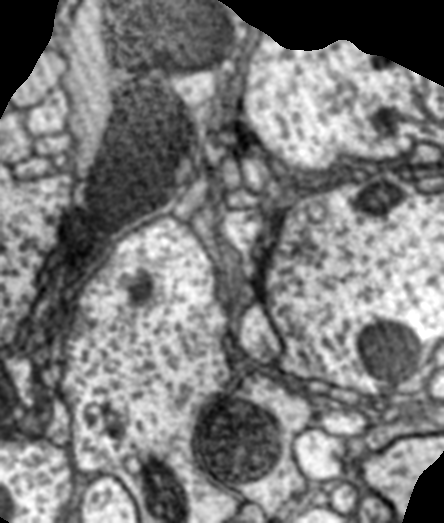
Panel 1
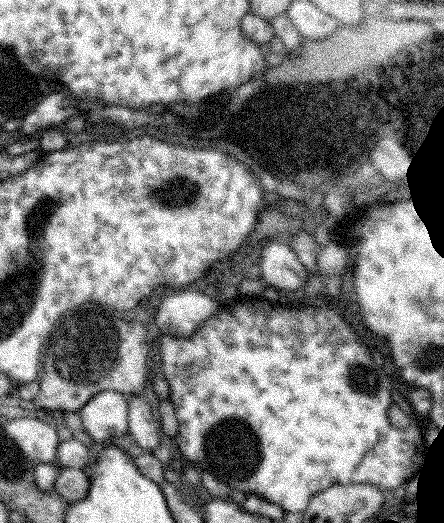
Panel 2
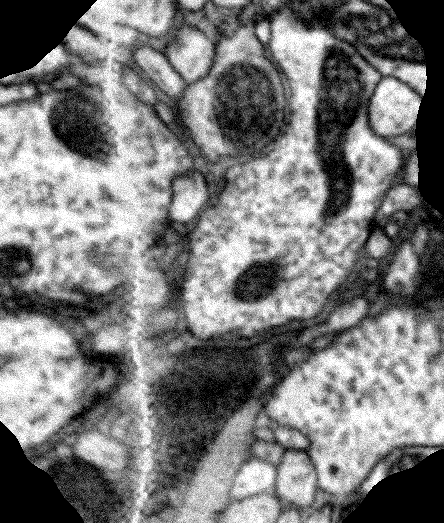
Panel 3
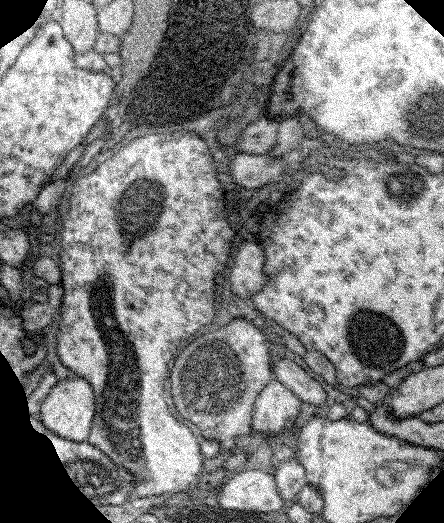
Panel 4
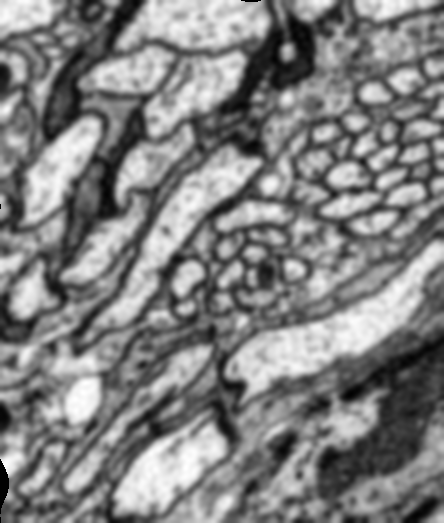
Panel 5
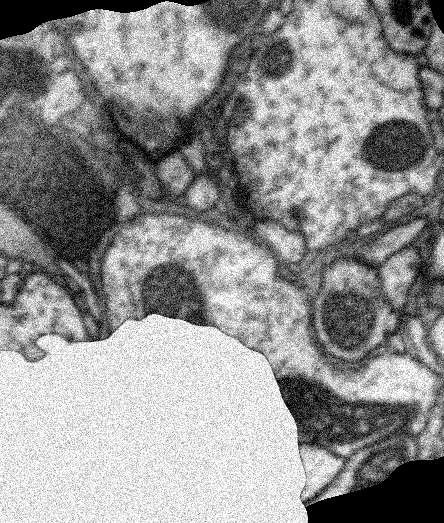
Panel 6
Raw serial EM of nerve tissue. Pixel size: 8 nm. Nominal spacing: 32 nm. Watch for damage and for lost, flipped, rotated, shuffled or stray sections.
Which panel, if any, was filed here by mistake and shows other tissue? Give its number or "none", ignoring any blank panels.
5

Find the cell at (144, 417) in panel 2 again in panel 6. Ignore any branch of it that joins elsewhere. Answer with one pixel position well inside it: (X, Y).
(381, 249)

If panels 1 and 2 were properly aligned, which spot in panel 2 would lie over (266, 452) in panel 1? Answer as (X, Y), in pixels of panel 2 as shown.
(88, 375)

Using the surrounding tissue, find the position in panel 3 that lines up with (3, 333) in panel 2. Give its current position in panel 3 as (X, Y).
(329, 73)

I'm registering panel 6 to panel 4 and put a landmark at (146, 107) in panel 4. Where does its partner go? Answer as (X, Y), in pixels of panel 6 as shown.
(77, 248)

